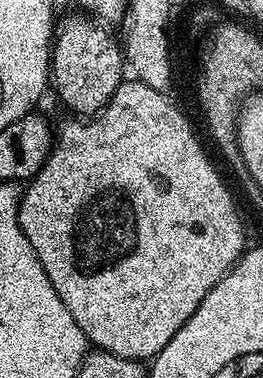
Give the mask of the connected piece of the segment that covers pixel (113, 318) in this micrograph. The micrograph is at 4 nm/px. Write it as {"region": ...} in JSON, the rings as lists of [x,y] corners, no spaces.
{"region":[[[124,80],[114,92],[113,98],[95,117],[81,120],[72,116],[68,118],[69,122],[58,126],[54,134],[52,151],[48,153],[38,173],[27,179],[25,186],[28,187],[22,190],[18,198],[20,227],[26,240],[30,240],[30,248],[34,248],[38,260],[42,260],[42,268],[46,268],[46,276],[50,276],[54,292],[58,292],[62,304],[70,308],[70,316],[74,316],[74,320],[82,328],[85,339],[93,347],[109,350],[111,354],[123,358],[151,360],[158,352],[162,352],[162,348],[170,344],[174,332],[178,332],[178,328],[182,328],[182,324],[186,324],[186,320],[194,316],[198,304],[202,304],[210,288],[214,288],[218,280],[227,276],[228,271],[246,249],[244,226],[240,223],[240,214],[232,203],[232,194],[228,191],[227,184],[220,179],[220,174],[212,167],[207,152],[200,147],[187,116],[170,99],[168,94],[154,92],[154,88],[146,84]]]}

